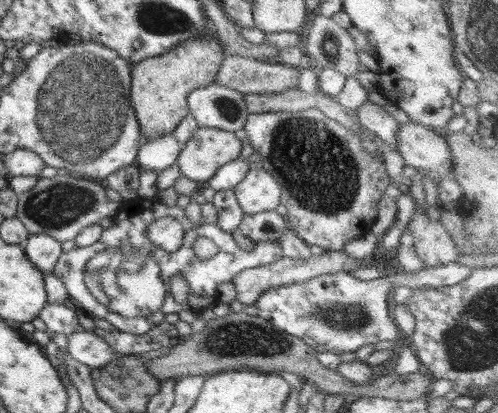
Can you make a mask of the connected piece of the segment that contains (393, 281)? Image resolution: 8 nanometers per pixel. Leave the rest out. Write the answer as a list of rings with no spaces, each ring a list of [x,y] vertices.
[[[449,263],[441,266],[434,266],[429,268],[424,268],[419,272],[402,272],[397,273],[394,278],[389,276],[381,276],[370,281],[357,279],[351,274],[351,272],[343,271],[336,272],[335,274],[322,274],[321,276],[316,276],[315,278],[310,278],[303,282],[297,282],[295,284],[288,284],[285,286],[278,286],[277,288],[269,288],[265,292],[261,293],[261,296],[256,300],[254,305],[257,307],[258,314],[257,316],[272,322],[279,330],[290,334],[291,336],[296,336],[301,340],[304,340],[309,346],[312,346],[317,352],[332,352],[340,356],[343,352],[356,352],[364,344],[374,344],[376,342],[381,342],[381,340],[392,340],[392,341],[402,341],[404,338],[404,333],[395,325],[395,321],[389,317],[389,311],[387,311],[387,296],[392,293],[392,290],[395,286],[407,286],[412,289],[422,288],[422,287],[431,287],[431,288],[441,288],[444,286],[453,286],[462,280],[465,280],[472,273],[472,268],[465,265],[457,263]]]

